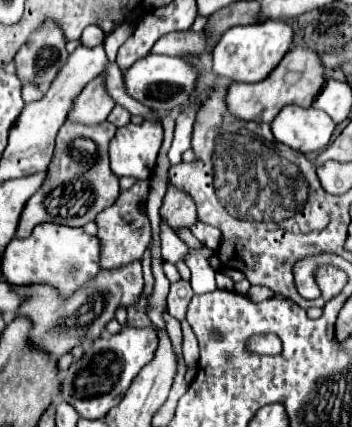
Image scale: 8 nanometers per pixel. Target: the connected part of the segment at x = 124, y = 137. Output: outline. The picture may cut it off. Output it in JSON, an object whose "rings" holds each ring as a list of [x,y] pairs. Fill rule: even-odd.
{"rings":[[[149,120],[119,128],[109,148],[111,170],[117,176],[133,176],[137,180],[151,178],[161,142],[163,126]]]}

